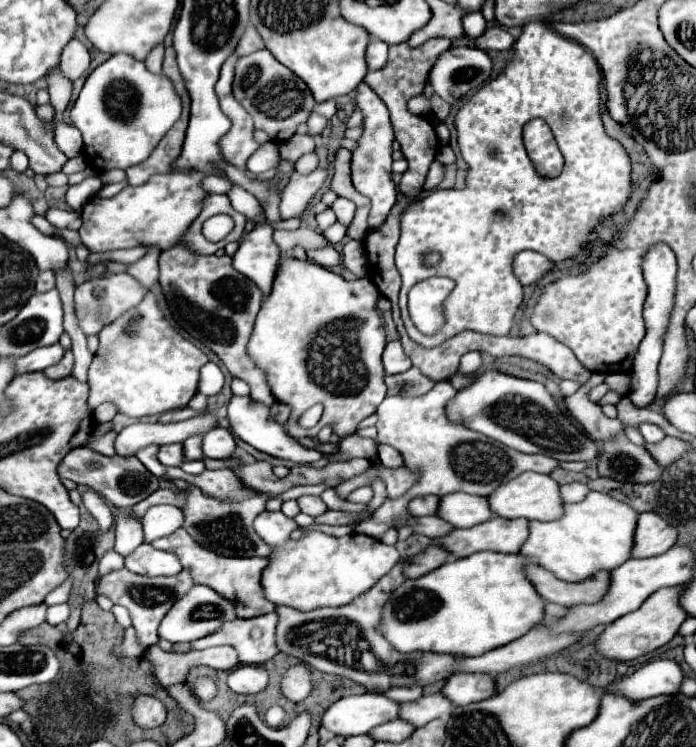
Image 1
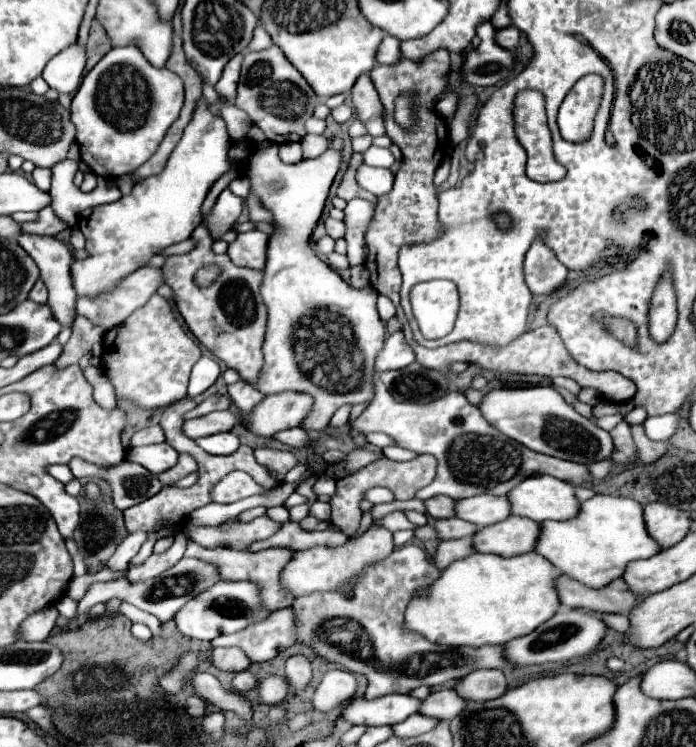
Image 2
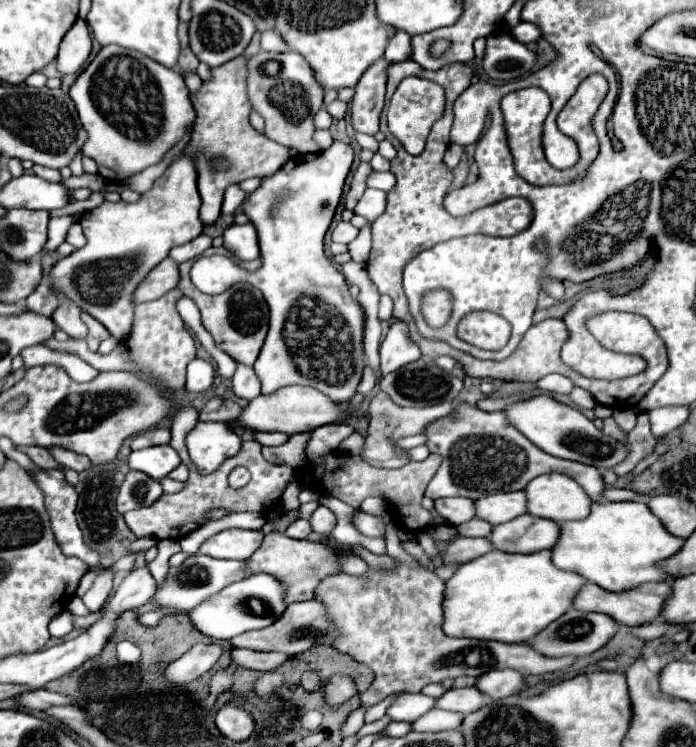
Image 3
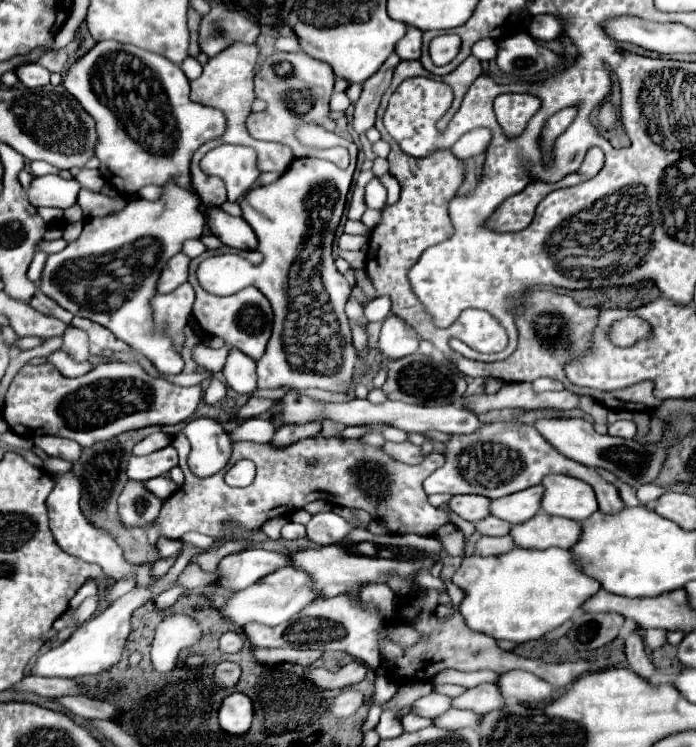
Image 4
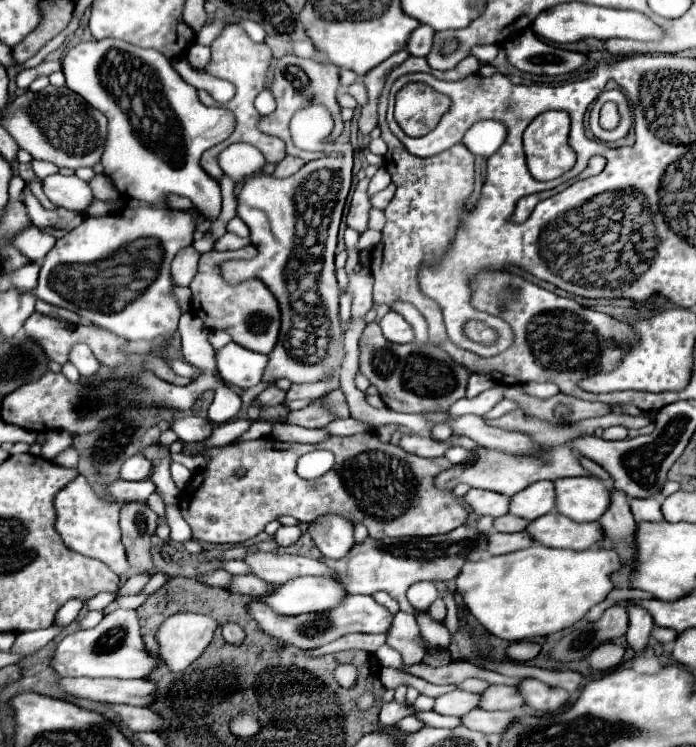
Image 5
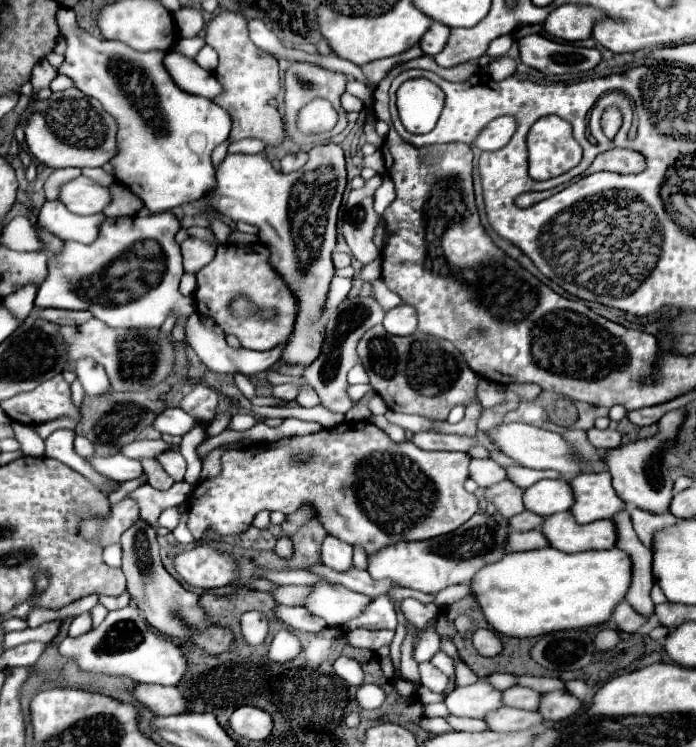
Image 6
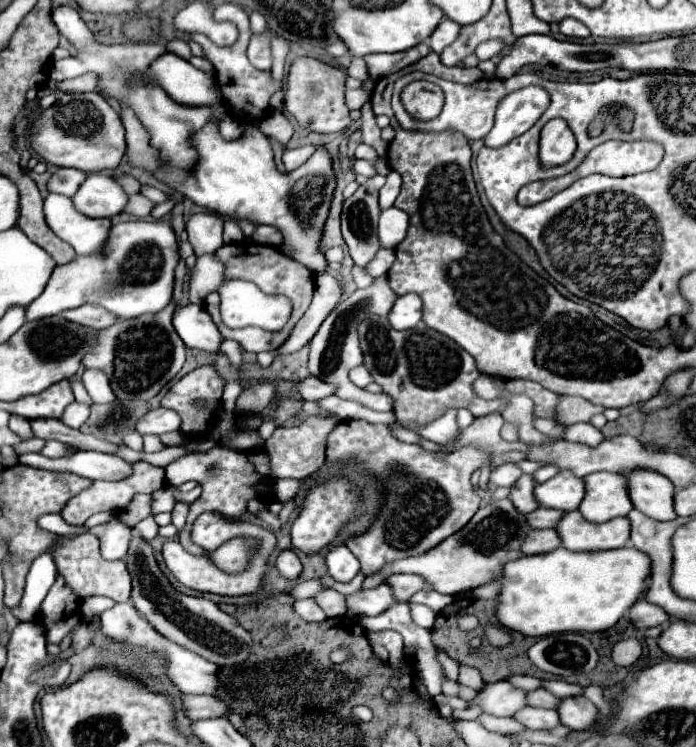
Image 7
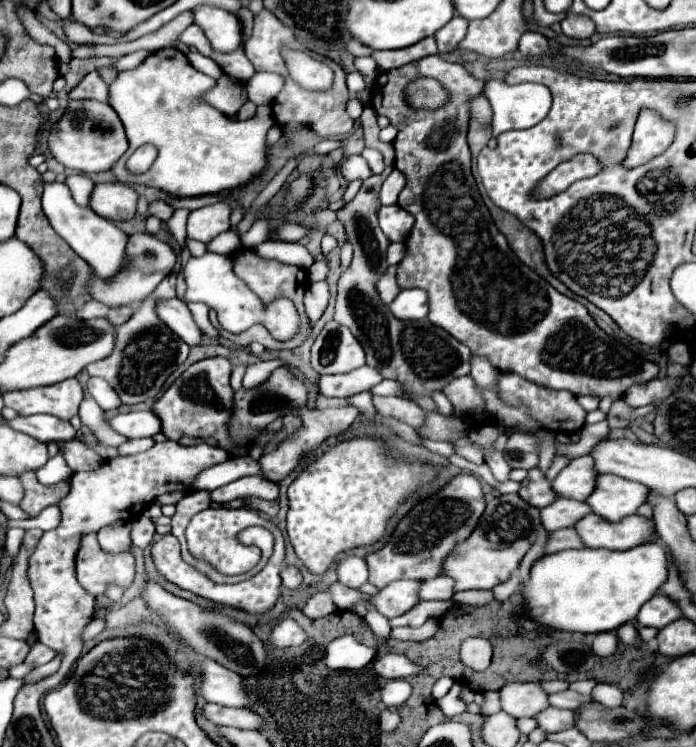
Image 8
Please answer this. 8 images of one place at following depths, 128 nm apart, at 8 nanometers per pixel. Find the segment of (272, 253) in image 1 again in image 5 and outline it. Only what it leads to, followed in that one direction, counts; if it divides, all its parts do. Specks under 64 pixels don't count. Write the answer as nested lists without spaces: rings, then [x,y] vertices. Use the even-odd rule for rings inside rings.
[[[92,40],[92,42],[80,42],[80,44],[76,44],[76,46],[70,48],[68,54],[64,56],[64,60],[62,60],[62,72],[64,72],[64,76],[66,76],[66,86],[68,86],[70,90],[78,92],[82,98],[86,98],[86,102],[90,102],[94,108],[98,108],[98,110],[108,118],[108,140],[106,140],[106,150],[104,150],[104,156],[102,156],[102,166],[104,166],[104,172],[108,172],[106,176],[114,182],[114,186],[118,188],[118,192],[122,192],[124,198],[142,200],[142,202],[148,202],[148,204],[164,204],[170,194],[186,196],[186,198],[190,198],[190,200],[198,206],[198,210],[200,210],[210,222],[214,222],[214,220],[218,218],[218,214],[220,214],[220,204],[222,204],[220,188],[218,188],[218,182],[216,182],[210,174],[206,174],[206,172],[202,170],[200,158],[202,158],[202,154],[204,154],[208,148],[212,148],[212,146],[224,142],[224,140],[234,132],[234,114],[230,114],[230,110],[204,106],[204,104],[198,100],[196,88],[190,86],[190,84],[186,84],[186,82],[178,76],[178,72],[172,68],[172,62],[170,62],[164,54],[160,54],[158,50],[146,50],[146,48],[132,46],[132,44],[124,42],[124,40]],[[234,216],[234,218],[228,222],[228,232],[234,232],[234,234],[238,234],[238,236],[242,236],[242,238],[250,236],[248,226],[246,226],[238,216]]]

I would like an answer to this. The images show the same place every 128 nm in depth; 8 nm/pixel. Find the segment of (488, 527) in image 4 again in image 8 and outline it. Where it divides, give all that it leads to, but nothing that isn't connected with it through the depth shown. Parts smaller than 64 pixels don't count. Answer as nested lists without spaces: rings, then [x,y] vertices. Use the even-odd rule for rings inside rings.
[[[558,498],[550,506],[542,508],[542,524],[548,532],[554,532],[560,528],[574,526],[578,520],[582,520],[590,512],[592,512],[592,508],[586,502],[578,502],[578,500],[570,500],[570,498]]]

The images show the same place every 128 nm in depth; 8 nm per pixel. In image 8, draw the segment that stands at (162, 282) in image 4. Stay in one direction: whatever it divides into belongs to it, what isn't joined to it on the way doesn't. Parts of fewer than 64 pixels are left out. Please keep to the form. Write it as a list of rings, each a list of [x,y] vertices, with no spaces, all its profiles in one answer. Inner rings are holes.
[[[226,202],[192,210],[188,216],[188,238],[208,244],[220,232],[230,230],[232,206]]]

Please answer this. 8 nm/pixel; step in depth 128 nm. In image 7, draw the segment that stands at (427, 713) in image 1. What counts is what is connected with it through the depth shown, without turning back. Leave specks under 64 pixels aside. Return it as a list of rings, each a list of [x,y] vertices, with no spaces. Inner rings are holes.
[[[540,688],[540,690],[534,690],[530,692],[530,706],[540,706],[540,708],[556,708],[560,704],[562,698],[554,696],[552,692]]]

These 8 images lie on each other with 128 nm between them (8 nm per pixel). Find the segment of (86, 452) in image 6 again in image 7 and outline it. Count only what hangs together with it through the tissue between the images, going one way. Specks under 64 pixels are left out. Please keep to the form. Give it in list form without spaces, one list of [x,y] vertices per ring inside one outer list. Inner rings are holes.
[[[36,418],[36,420],[30,420],[30,426],[32,426],[32,432],[36,438],[58,440],[64,444],[76,444],[84,450],[98,450],[98,452],[114,452],[114,448],[116,448],[114,444],[98,440],[94,436],[86,436],[80,430],[74,430],[56,418]]]

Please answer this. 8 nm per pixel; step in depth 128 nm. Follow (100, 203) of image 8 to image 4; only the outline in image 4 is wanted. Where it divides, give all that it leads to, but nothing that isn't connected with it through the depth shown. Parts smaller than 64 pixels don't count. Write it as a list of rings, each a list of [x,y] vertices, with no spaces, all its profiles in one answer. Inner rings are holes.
[[[40,176],[32,180],[26,198],[36,206],[54,206],[54,208],[70,208],[76,204],[80,184],[72,180],[64,180],[62,176]]]

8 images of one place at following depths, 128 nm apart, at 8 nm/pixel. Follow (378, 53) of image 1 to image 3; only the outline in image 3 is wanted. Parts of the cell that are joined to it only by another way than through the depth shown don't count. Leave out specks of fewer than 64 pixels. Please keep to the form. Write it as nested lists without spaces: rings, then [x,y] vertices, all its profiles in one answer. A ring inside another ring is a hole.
[[[398,32],[392,40],[390,40],[390,46],[386,48],[386,54],[384,58],[388,62],[404,62],[412,56],[412,44],[410,44],[412,36],[408,32]]]

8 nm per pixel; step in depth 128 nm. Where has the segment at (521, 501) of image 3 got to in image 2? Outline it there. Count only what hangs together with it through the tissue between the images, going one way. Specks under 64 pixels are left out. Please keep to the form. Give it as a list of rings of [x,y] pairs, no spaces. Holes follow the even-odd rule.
[[[480,494],[474,498],[458,500],[456,504],[458,518],[474,522],[478,526],[490,526],[492,522],[476,522],[476,520],[506,520],[510,516],[510,500],[508,496],[490,496]]]

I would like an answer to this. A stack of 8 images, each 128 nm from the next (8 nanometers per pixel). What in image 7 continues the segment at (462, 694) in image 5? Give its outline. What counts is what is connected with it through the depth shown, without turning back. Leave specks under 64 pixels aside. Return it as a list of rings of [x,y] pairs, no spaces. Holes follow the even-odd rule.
[[[502,680],[494,686],[484,686],[478,692],[478,696],[470,702],[470,706],[480,704],[482,710],[492,716],[512,716],[518,710],[522,710],[524,706],[528,706],[526,694],[528,694],[526,690],[520,690],[520,688],[512,686],[510,682]]]

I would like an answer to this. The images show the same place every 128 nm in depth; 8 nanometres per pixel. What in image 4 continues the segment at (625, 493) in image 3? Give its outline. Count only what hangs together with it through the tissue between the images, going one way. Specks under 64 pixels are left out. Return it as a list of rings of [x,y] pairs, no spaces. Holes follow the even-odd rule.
[[[650,484],[650,486],[642,486],[642,488],[638,488],[636,490],[636,494],[638,494],[638,498],[640,498],[640,502],[654,502],[654,500],[658,500],[662,494],[666,492],[666,488],[662,488],[662,486],[656,486],[656,484]]]

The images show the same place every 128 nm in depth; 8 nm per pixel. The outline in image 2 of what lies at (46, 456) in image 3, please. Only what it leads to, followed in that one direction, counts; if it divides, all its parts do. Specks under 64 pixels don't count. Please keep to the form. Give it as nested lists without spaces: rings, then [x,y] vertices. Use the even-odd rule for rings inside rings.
[[[54,464],[54,466],[50,466],[50,474],[54,476],[54,478],[58,478],[58,480],[62,480],[64,484],[66,482],[70,482],[74,476],[72,476],[72,472],[70,472],[70,468],[66,466],[66,464]]]

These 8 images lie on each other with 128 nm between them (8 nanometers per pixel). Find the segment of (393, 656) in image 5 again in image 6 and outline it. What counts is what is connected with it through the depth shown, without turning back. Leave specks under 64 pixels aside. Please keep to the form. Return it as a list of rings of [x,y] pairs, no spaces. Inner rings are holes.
[[[430,662],[420,664],[420,676],[422,676],[422,684],[428,686],[432,692],[442,694],[448,686],[448,676],[444,672],[440,672],[436,666],[432,666]],[[518,676],[518,684],[520,686],[528,686],[532,690],[538,690],[540,694],[548,694],[554,690],[562,690],[566,688],[564,680],[560,678],[536,678],[536,676]]]

